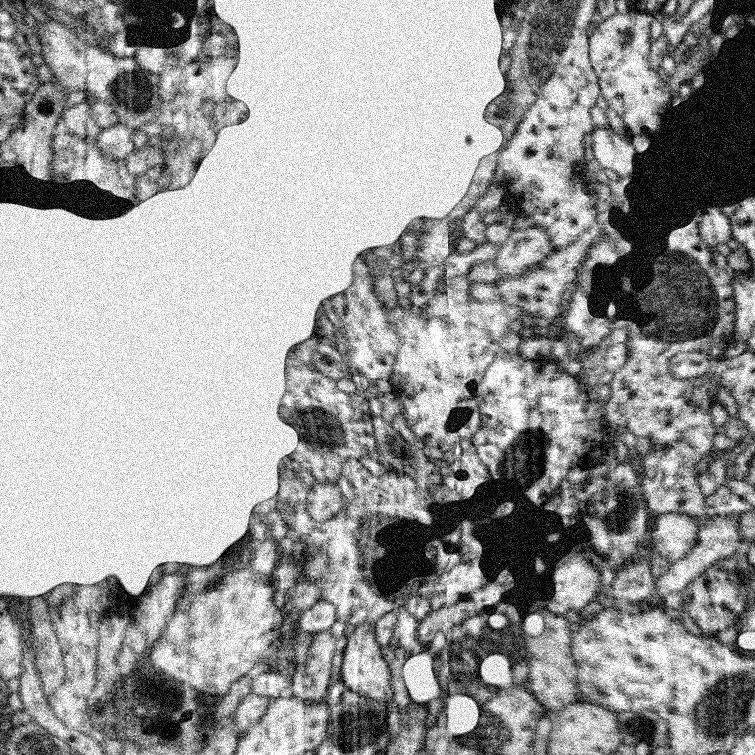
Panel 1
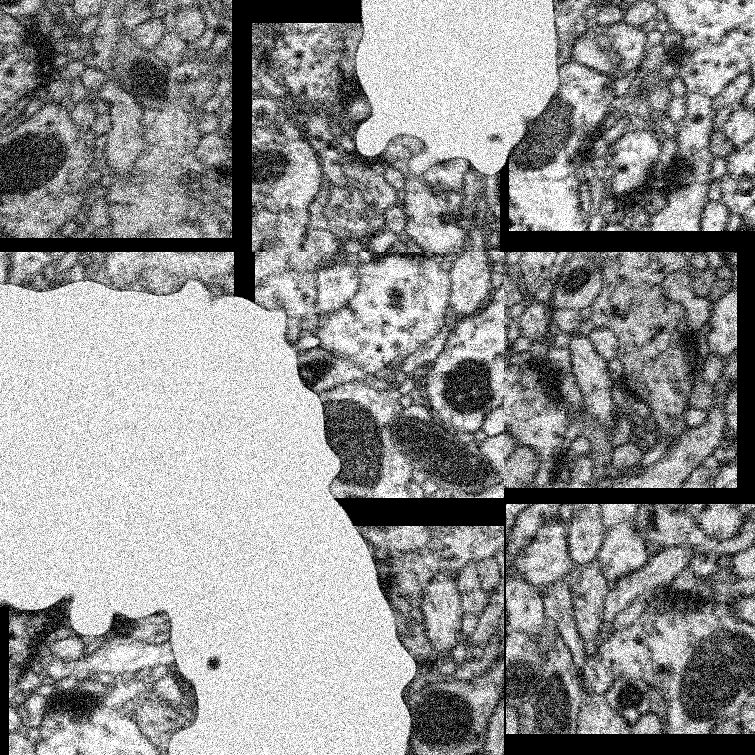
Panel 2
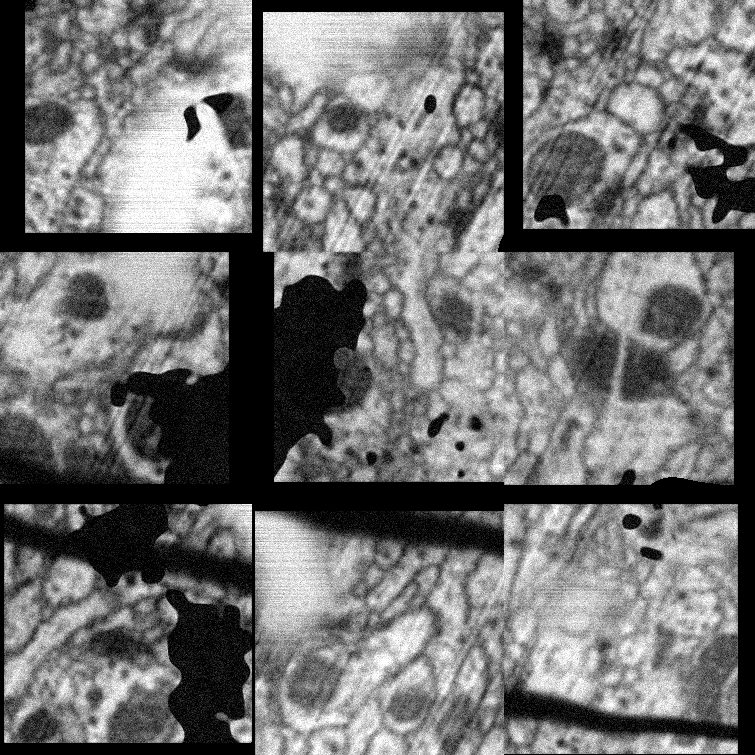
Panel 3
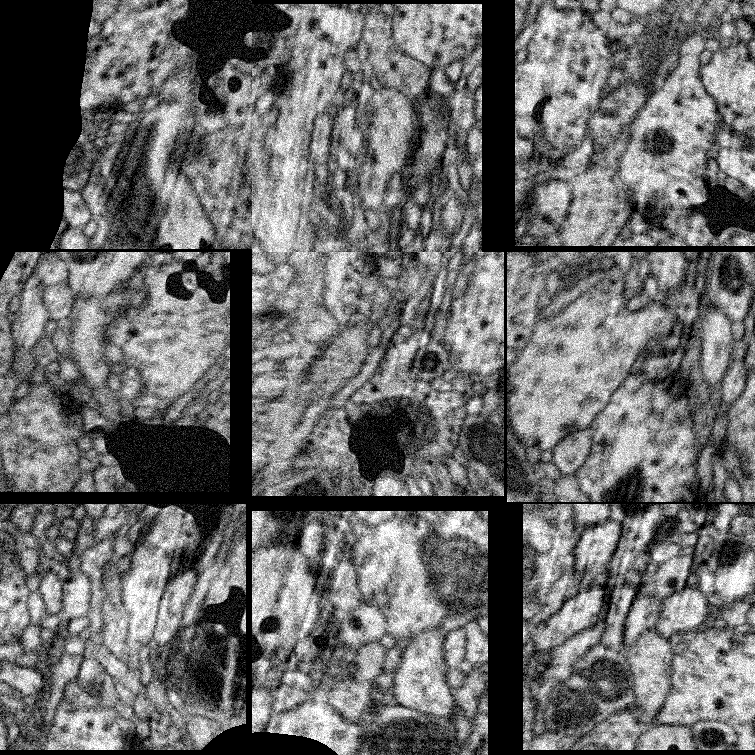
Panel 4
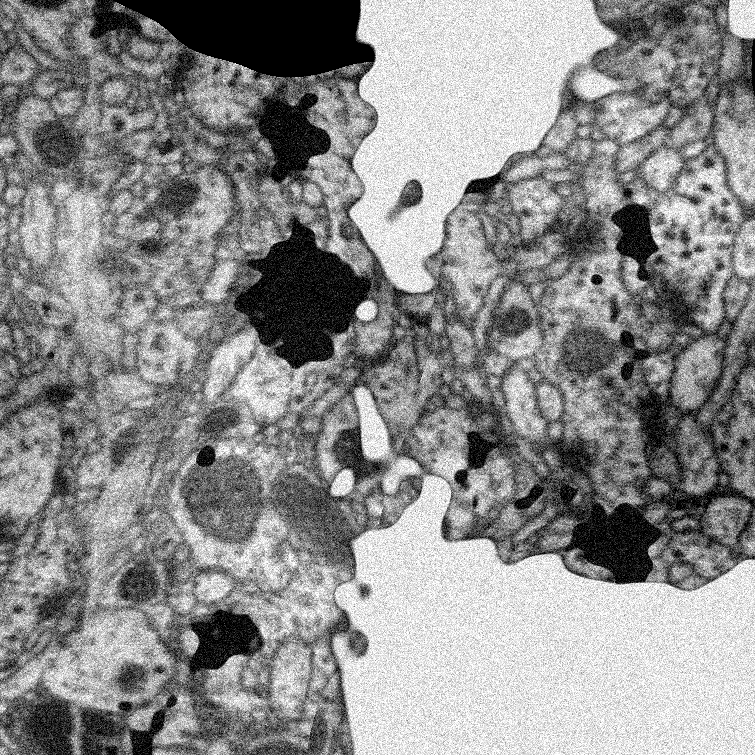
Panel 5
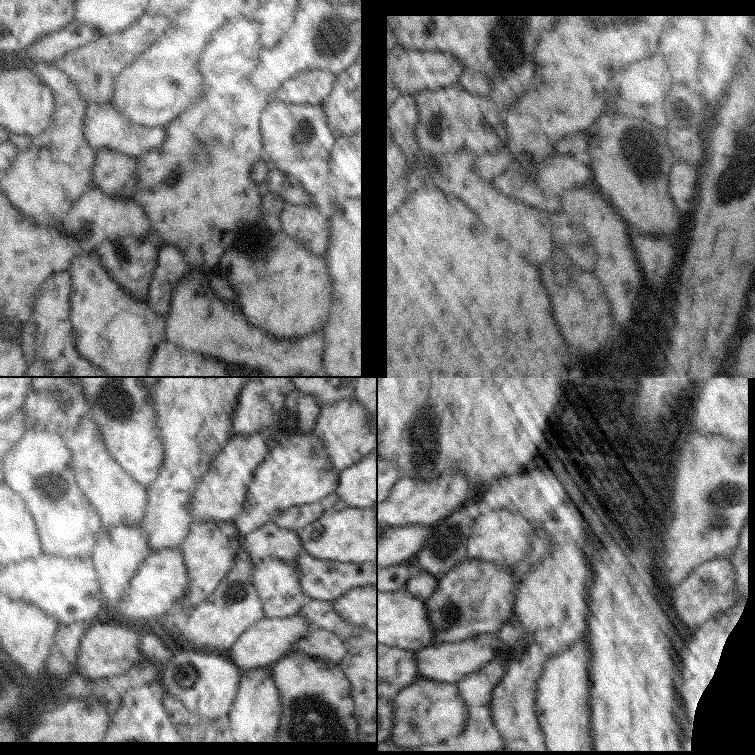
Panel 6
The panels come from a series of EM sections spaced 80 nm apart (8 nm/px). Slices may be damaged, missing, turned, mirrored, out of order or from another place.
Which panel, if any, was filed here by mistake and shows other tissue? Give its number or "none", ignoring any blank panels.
6

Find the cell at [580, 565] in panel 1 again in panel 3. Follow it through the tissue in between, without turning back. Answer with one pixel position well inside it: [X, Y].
[73, 575]

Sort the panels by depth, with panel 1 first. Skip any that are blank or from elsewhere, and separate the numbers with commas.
1, 4, 5, 2, 3

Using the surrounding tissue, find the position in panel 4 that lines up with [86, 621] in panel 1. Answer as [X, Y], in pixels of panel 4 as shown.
[153, 573]

